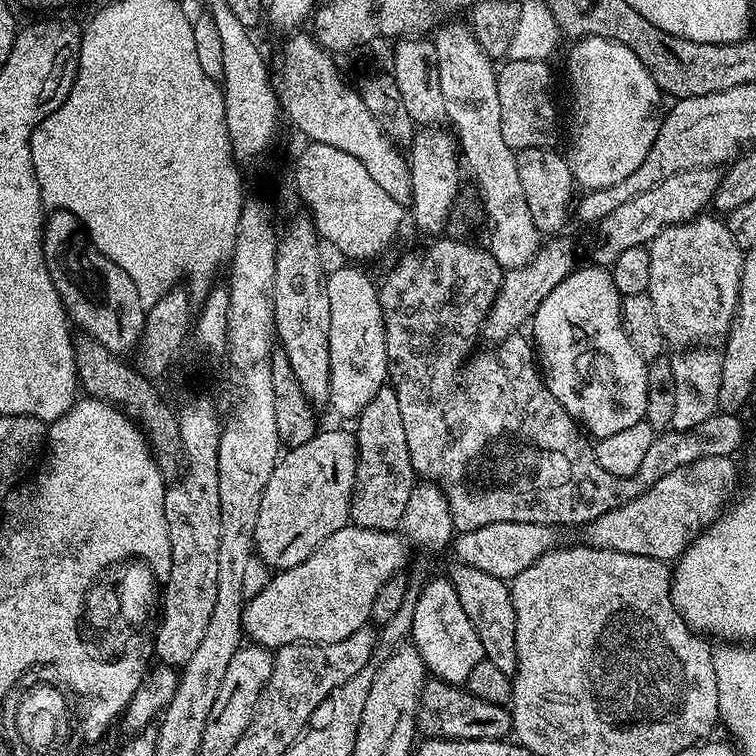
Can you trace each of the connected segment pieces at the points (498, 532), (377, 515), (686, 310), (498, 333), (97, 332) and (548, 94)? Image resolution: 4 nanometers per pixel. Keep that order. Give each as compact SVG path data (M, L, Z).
M494 522L474 531L459 533L452 542L452 549L459 563L474 566L483 573L510 582L529 568L542 554L551 551L557 543L555 527L530 522Z
M390 386L380 388L360 411L355 424L356 473L348 511L351 523L366 530L396 532L402 522L402 513L406 511L406 501L418 480L406 446L398 394L394 394Z
M708 215L668 225L652 239L648 248L650 286L647 293L650 302L654 302L658 330L671 343L673 340L676 344L706 346L702 344L727 337L736 318L744 252L734 242L727 223Z
M548 238L540 245L540 249L534 254L534 258L522 268L509 268L505 271L504 281L500 284L498 294L492 303L492 309L484 317L482 325L483 339L499 342L507 336L517 335L520 328L529 323L536 315L538 306L558 282L562 282L574 271L572 264L572 244L564 238Z
M53 211L44 221L43 233L44 261L71 323L106 346L106 350L125 354L135 349L141 343L146 309L125 270L92 245L80 219L69 212Z
M508 60L499 65L496 81L502 138L506 138L506 146L513 150L557 147L560 120L556 117L556 92L552 89L552 72L548 66L543 60Z

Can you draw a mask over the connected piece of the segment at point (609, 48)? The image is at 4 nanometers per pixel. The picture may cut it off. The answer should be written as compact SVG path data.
M585 36L573 44L568 72L572 75L576 133L566 159L573 181L579 187L581 184L581 189L614 186L642 166L660 129L661 117L652 115L662 101L662 93L634 50L597 36Z

